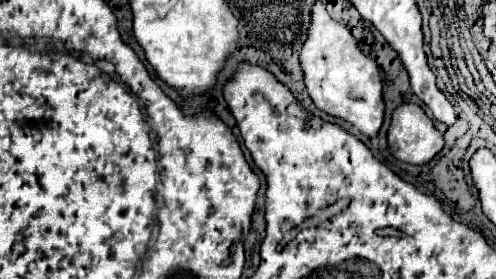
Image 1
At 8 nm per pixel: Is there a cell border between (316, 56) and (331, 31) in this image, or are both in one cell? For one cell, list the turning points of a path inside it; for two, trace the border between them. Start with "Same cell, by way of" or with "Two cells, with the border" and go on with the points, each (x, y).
Same cell, by way of (323, 44)

